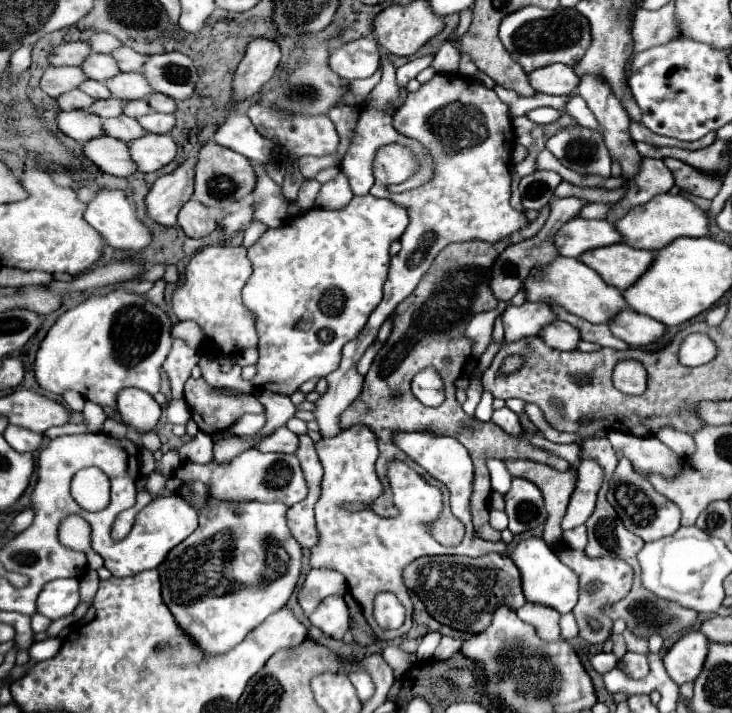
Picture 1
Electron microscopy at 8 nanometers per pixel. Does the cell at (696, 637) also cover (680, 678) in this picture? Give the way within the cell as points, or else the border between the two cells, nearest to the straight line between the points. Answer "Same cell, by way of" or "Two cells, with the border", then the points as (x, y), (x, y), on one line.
Same cell, by way of (674, 671)

